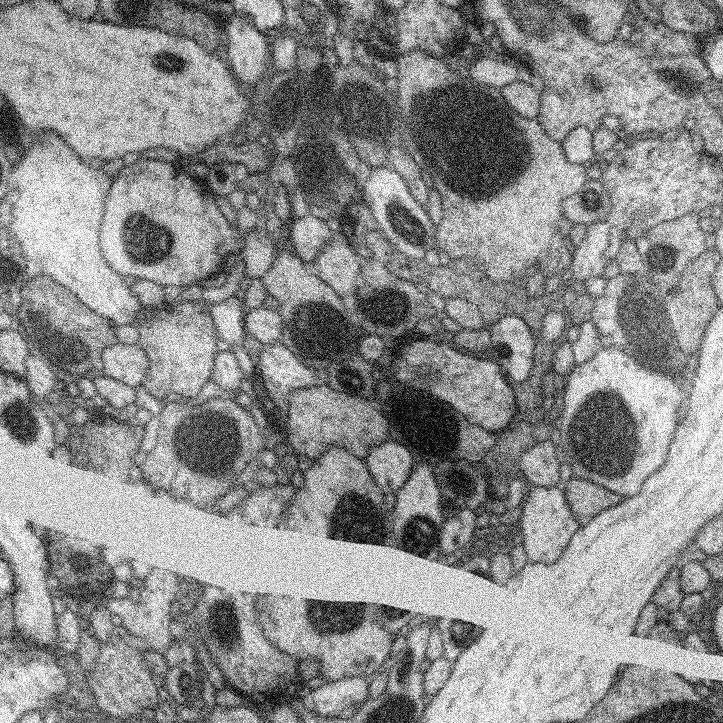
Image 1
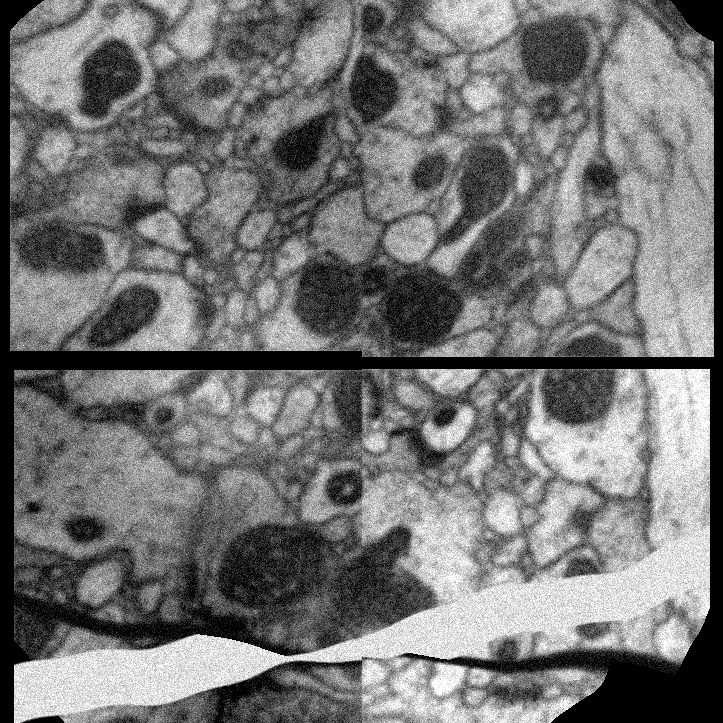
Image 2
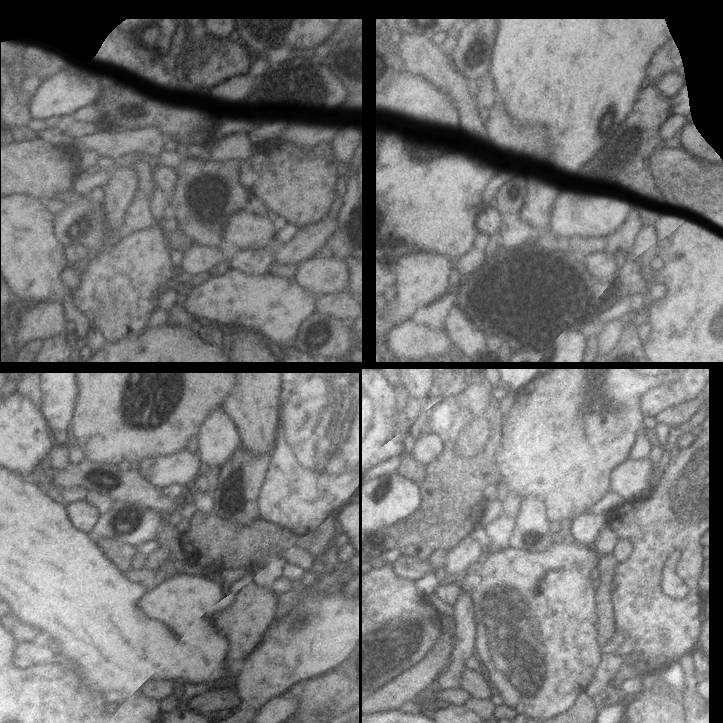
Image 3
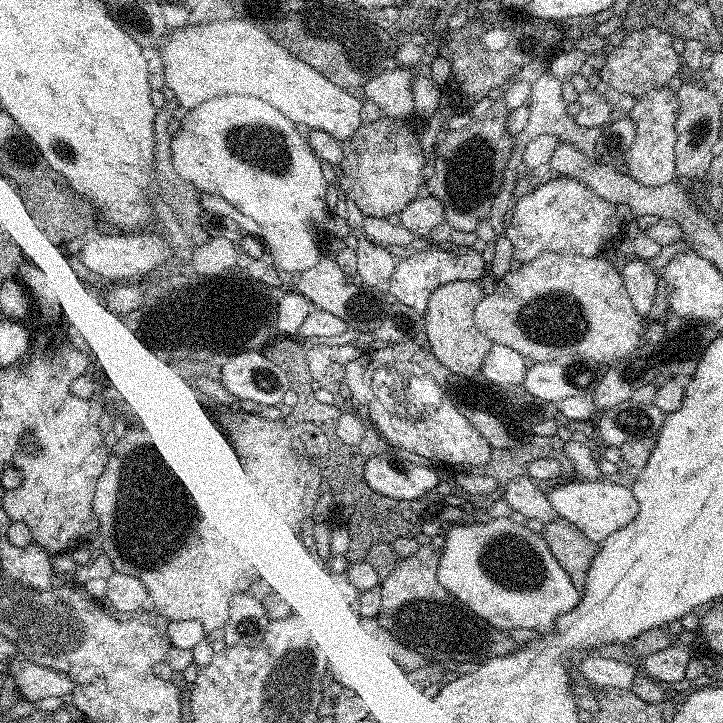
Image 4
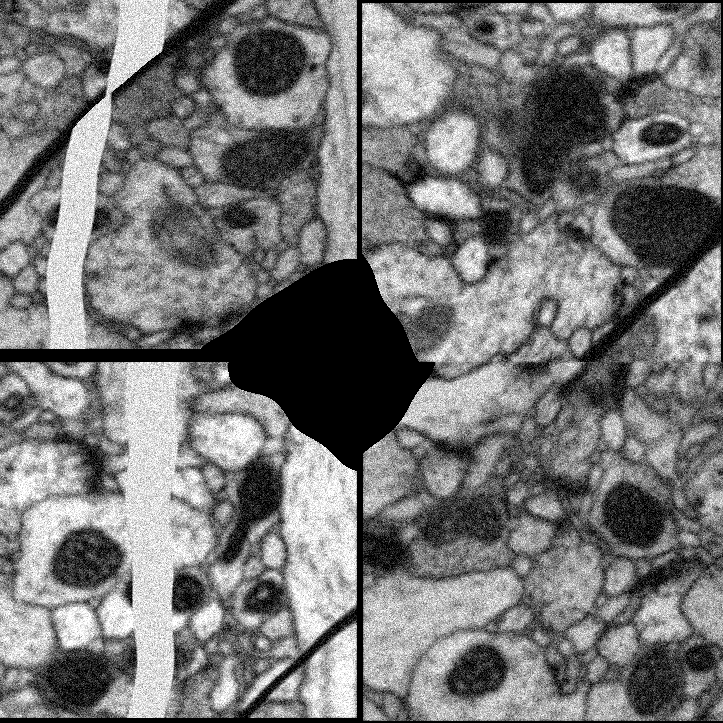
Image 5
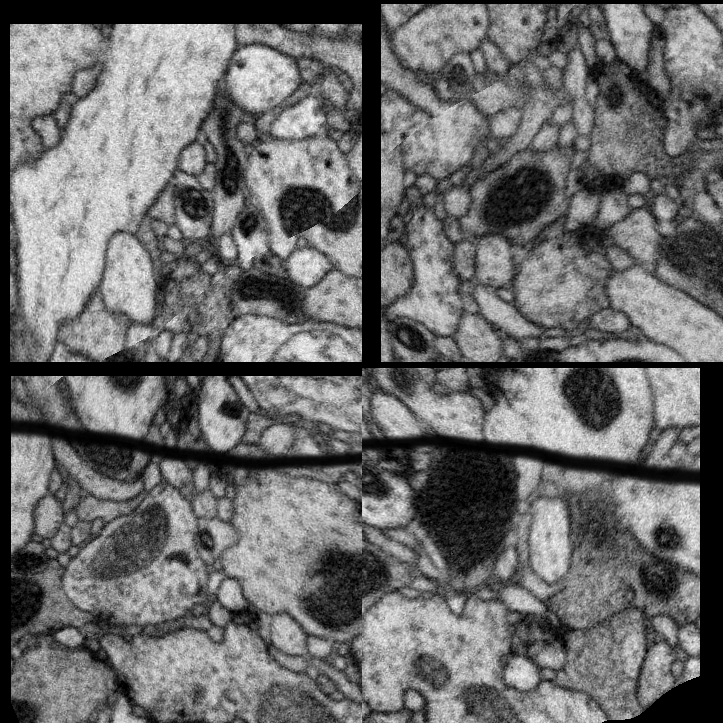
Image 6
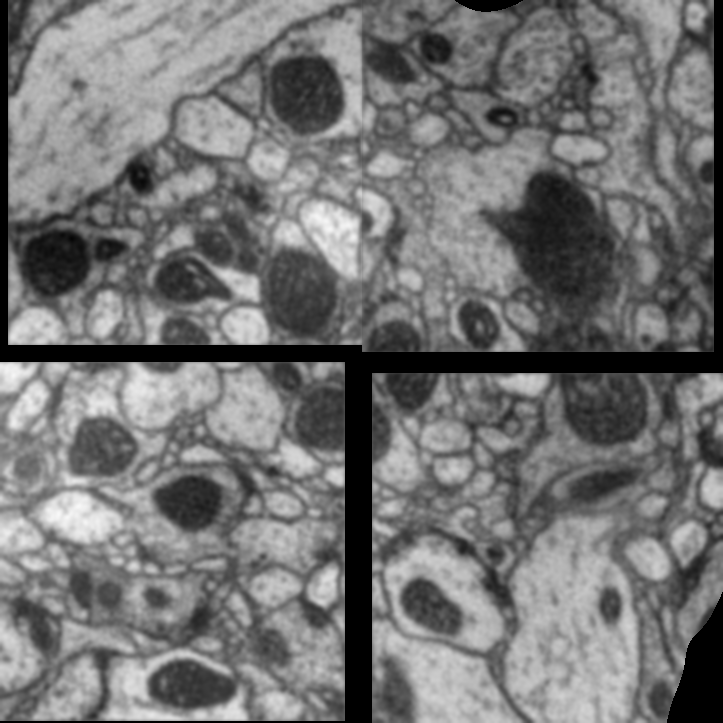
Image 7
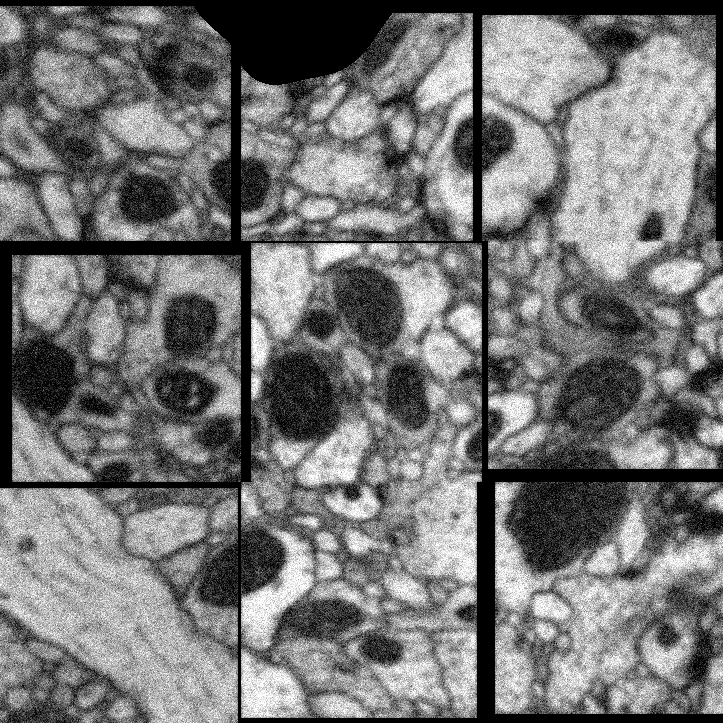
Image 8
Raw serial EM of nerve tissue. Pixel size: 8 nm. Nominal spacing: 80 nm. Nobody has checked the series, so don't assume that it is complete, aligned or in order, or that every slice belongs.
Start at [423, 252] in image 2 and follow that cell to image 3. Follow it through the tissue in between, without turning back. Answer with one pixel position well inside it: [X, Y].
[219, 440]

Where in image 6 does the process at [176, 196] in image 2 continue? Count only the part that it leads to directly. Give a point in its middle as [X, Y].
[636, 234]

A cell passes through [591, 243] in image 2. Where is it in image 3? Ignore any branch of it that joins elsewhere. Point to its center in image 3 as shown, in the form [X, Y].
[187, 603]

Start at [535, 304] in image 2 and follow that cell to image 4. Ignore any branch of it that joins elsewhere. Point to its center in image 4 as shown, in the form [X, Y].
[521, 495]

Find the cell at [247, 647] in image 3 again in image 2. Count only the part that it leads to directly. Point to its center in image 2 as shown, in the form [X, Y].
[615, 313]

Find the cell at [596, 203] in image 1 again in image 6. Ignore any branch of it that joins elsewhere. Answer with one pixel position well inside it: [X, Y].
[211, 536]

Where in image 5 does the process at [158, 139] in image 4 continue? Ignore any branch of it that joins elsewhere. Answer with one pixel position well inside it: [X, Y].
[458, 43]

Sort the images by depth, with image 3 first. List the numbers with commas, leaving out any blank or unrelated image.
3, 6, 4, 5, 1, 8, 7, 2

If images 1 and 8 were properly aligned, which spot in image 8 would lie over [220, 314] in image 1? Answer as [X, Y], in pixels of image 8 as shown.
[378, 212]

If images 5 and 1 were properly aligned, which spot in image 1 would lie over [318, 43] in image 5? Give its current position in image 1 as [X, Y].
[633, 488]

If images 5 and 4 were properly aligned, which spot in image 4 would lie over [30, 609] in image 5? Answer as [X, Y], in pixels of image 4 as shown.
[477, 326]

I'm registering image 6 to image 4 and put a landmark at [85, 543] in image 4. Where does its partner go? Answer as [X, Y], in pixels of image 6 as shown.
[355, 657]

